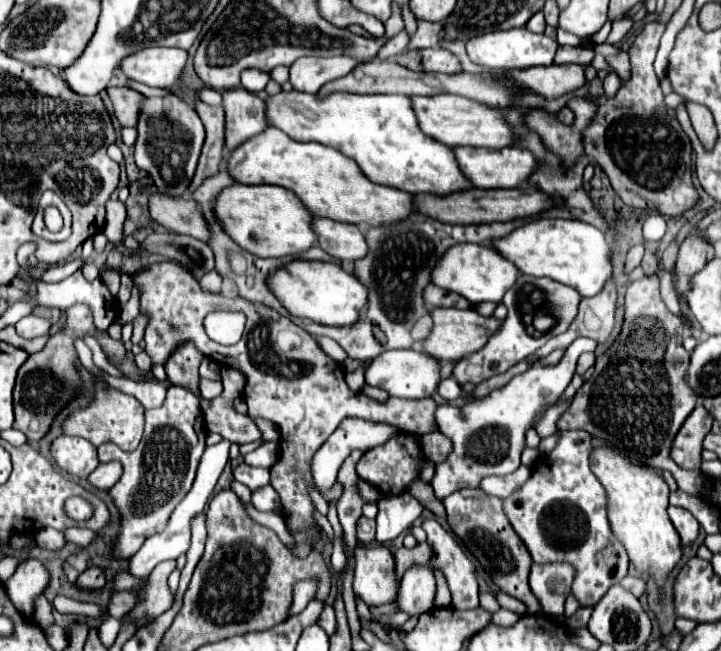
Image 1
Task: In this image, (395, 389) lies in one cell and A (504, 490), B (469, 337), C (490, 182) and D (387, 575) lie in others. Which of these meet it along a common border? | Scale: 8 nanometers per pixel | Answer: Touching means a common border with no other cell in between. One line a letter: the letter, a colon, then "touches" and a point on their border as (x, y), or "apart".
A: apart
B: touches (434, 356)
C: apart
D: apart

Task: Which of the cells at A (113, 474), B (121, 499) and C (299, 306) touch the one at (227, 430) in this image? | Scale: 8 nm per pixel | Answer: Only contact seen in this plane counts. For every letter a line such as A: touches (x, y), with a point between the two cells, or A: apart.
A: apart
B: touches (204, 421)
C: apart

